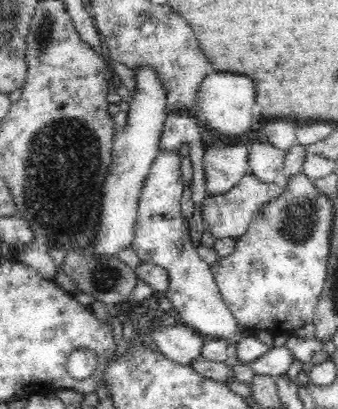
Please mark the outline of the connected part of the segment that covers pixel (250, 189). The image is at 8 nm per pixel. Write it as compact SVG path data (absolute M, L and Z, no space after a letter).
M247 175L241 178L227 194L220 196L208 194L201 206L203 228L206 232L214 235L214 238L235 238L242 236L248 226L252 224L252 216L268 201L282 192L281 182L264 183L254 175Z

